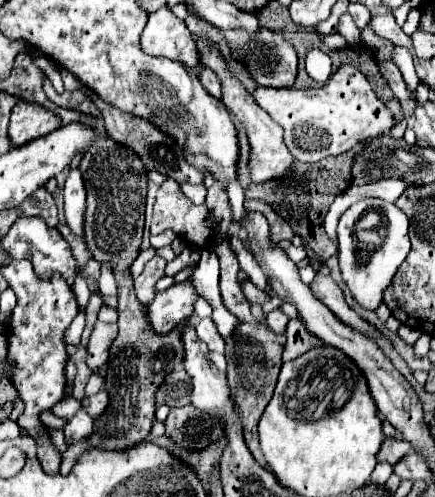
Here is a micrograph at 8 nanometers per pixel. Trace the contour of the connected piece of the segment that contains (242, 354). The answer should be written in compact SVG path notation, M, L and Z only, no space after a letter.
M238 321L234 333L230 337L224 339L226 343L226 361L228 361L228 369L226 369L226 377L228 377L228 387L230 393L236 401L236 409L240 413L240 423L242 423L242 431L244 431L244 441L250 449L250 453L254 455L254 459L266 467L264 455L258 447L258 419L264 413L274 387L276 387L276 379L282 367L282 349L284 349L284 333L274 333L270 331L264 323L244 323Z

